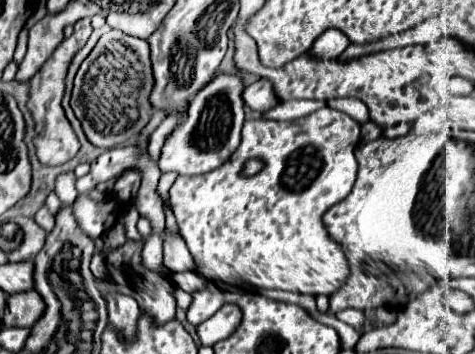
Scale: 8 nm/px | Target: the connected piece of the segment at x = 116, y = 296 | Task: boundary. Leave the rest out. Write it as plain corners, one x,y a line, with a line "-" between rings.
111,291
107,293
107,307
109,307
109,323
121,333
121,337
133,337
135,323
139,317
139,305
133,297

